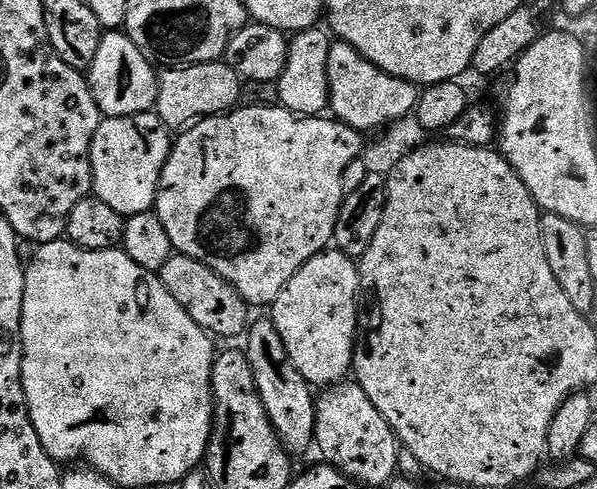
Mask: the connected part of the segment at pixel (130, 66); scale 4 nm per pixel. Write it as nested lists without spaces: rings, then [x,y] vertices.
[[[121,30],[106,31],[100,41],[100,49],[96,49],[96,61],[92,61],[88,72],[90,88],[96,97],[96,105],[102,110],[103,116],[115,119],[125,115],[139,115],[151,110],[158,101],[158,75],[153,66],[155,67],[155,64],[131,41],[129,35]]]

